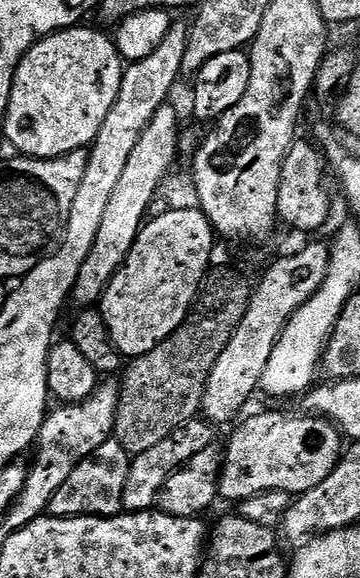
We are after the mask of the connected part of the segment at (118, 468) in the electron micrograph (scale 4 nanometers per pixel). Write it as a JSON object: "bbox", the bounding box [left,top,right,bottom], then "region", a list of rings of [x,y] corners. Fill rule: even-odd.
{"bbox":[47,438,132,516],"region":[[[115,438],[108,439],[102,446],[94,450],[89,457],[83,458],[82,462],[70,473],[70,478],[62,483],[55,491],[49,502],[47,515],[50,516],[119,516],[124,512],[124,491],[126,490],[126,478],[130,474],[132,457],[119,444]]]}

